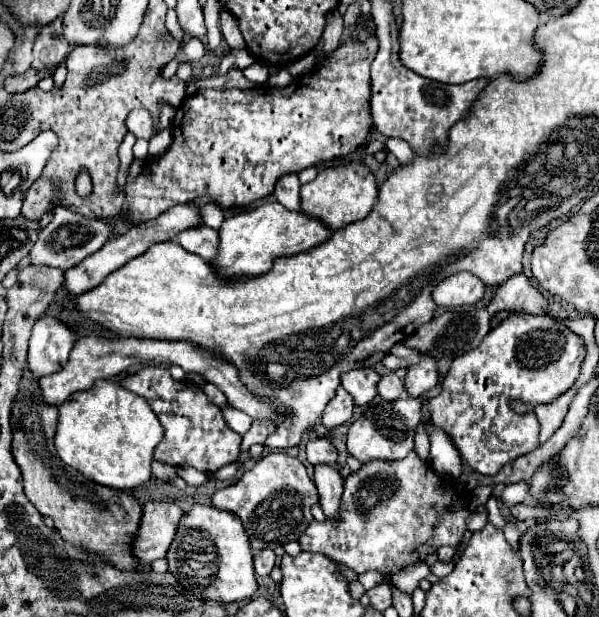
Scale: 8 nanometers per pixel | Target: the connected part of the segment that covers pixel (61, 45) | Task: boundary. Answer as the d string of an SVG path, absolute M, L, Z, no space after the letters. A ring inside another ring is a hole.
M61 17L53 19L45 27L41 27L35 45L33 45L33 63L31 69L45 71L49 67L55 67L55 61L65 61L71 47L61 35Z

